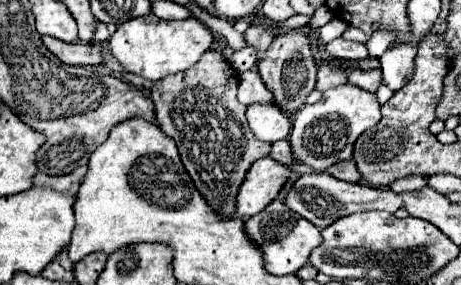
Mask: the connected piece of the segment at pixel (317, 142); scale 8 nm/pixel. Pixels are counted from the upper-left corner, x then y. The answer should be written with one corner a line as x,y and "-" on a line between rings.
350,83
338,85
322,93
322,99
314,105
306,105
294,115
290,131
290,147
296,161
306,163
316,171
328,171
328,167
352,159
352,147
356,139
380,121
380,103
374,93
368,93

